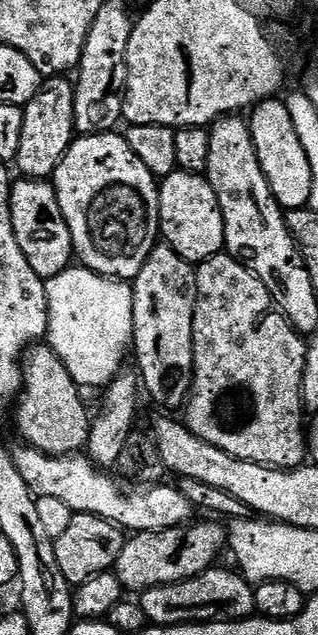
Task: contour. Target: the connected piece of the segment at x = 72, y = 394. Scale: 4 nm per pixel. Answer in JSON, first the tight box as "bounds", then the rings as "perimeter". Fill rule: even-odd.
{"bounds":[18,342,92,456],"perimeter":[[[42,342],[31,347],[22,366],[22,394],[18,398],[18,432],[31,448],[49,456],[73,456],[85,449],[90,437],[92,412],[82,401],[83,393],[77,382],[68,374],[64,362],[50,347]]]}

